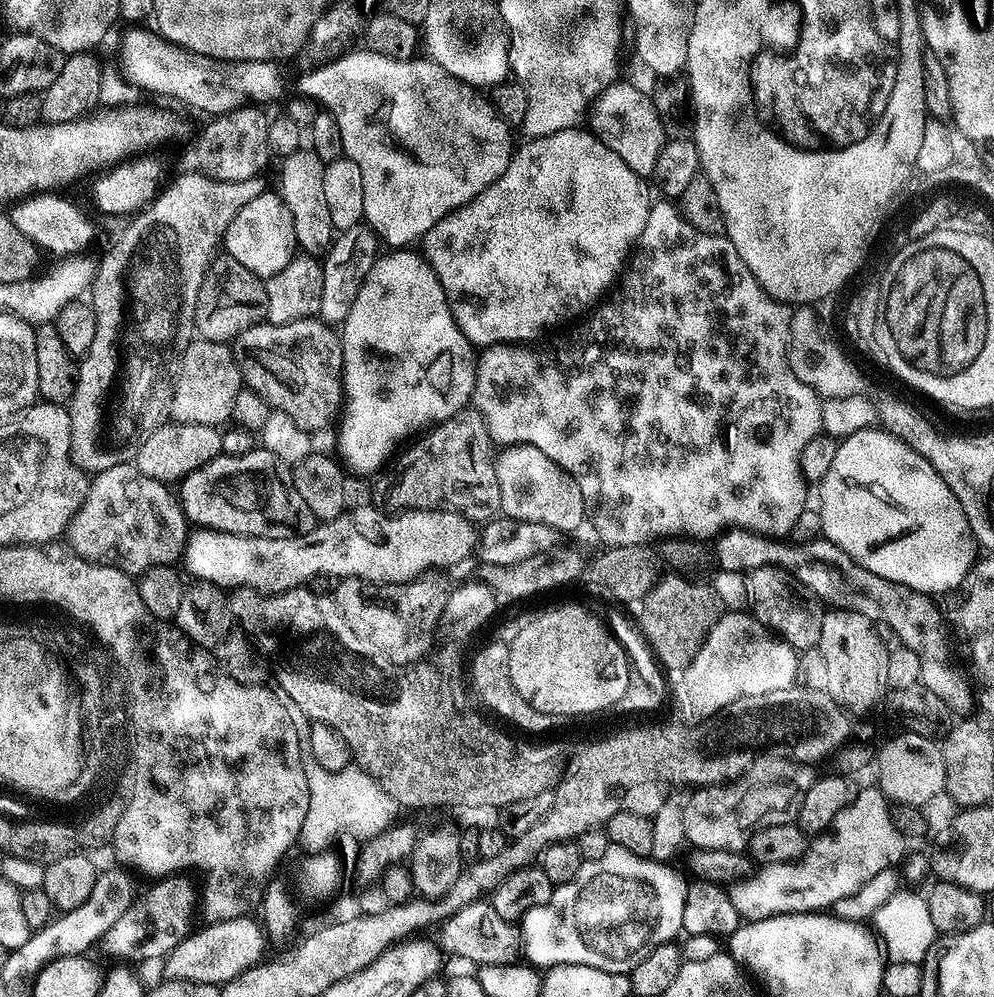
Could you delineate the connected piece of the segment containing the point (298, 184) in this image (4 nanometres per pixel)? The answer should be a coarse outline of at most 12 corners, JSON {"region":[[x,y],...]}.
{"region":[[308,146],[283,157],[278,195],[304,254],[327,253],[334,229],[325,164]]}

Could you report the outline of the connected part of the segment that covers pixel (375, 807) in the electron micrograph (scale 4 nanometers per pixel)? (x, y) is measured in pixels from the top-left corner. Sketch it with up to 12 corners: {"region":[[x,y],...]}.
{"region":[[287,713],[310,790],[299,847],[318,854],[347,828],[393,827],[398,805],[370,774],[322,770],[313,721]]}

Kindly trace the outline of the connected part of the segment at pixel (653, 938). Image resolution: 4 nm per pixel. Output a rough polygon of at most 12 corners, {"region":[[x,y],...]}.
{"region":[[609,844],[518,927],[527,963],[630,974],[689,881]]}

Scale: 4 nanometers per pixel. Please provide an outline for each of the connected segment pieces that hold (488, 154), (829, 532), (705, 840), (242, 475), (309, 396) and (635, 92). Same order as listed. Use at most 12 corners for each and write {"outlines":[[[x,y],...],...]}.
{"outlines":[[[431,58],[301,78],[362,170],[363,223],[415,245],[504,173],[513,129]],[[876,426],[818,484],[823,539],[878,578],[961,587],[978,545],[922,454]],[[760,760],[741,780],[684,801],[692,848],[744,852],[790,824],[818,779],[807,763]],[[262,446],[178,484],[184,519],[258,538],[310,534],[292,469]],[[319,318],[242,330],[241,381],[309,434],[342,406],[340,332]],[[623,82],[586,124],[632,172],[651,177],[666,137],[652,97]]]}

